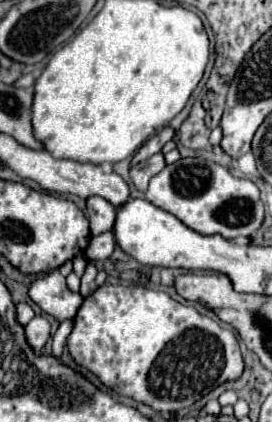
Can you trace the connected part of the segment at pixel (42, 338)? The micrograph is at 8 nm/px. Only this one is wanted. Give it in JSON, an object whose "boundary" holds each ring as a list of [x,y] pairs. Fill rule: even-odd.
{"boundary":[[[35,316],[27,326],[25,326],[25,334],[27,334],[27,340],[31,344],[31,348],[41,354],[49,334],[51,334],[51,324],[47,322],[47,318],[43,316]]]}

